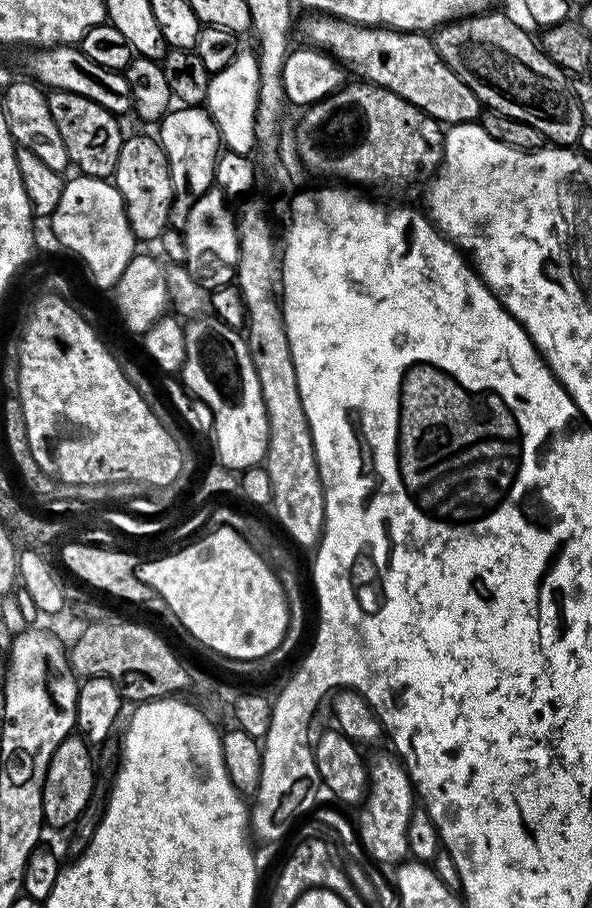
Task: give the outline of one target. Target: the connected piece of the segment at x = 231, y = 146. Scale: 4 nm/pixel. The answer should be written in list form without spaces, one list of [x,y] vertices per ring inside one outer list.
[[[237,51],[226,67],[215,73],[208,82],[208,94],[206,97],[206,111],[216,124],[216,129],[220,132],[223,147],[230,152],[236,152],[239,156],[248,156],[251,148],[258,144],[258,113],[256,110],[256,95],[260,85],[260,66],[258,56],[255,51]]]

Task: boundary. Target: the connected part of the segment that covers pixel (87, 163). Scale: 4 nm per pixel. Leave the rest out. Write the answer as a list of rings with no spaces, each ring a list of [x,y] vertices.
[[[52,90],[47,93],[50,106],[50,118],[54,118],[54,126],[58,126],[58,134],[62,134],[62,142],[66,142],[66,154],[71,167],[85,176],[111,177],[116,170],[116,162],[121,146],[126,139],[120,133],[120,124],[113,113],[107,112],[98,102],[86,98],[82,94]]]

